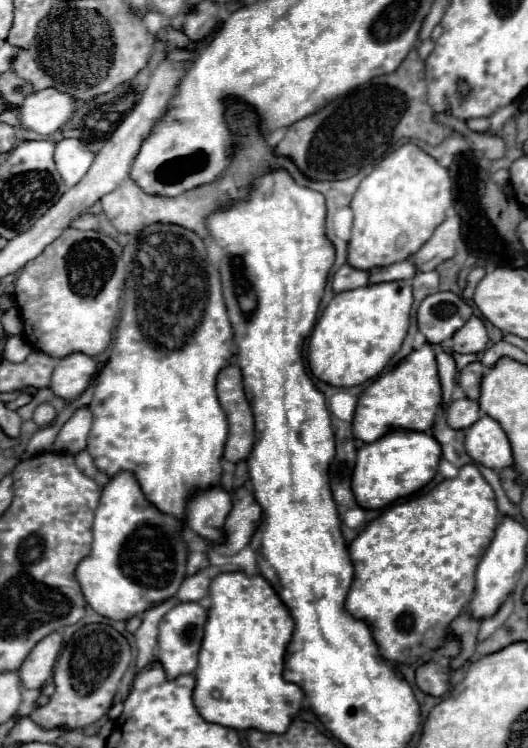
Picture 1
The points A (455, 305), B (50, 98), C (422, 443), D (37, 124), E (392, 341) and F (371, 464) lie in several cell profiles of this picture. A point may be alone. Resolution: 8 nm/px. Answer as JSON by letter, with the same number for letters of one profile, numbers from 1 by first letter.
{"A":1,"B":2,"C":3,"D":2,"E":4,"F":3}

